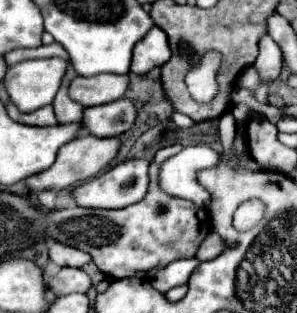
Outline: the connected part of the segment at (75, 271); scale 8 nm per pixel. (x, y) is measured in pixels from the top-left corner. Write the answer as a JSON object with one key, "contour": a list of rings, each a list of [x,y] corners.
{"contour":[[[62,268],[50,282],[48,290],[54,296],[72,294],[72,292],[86,292],[90,288],[90,278],[82,268]]]}

